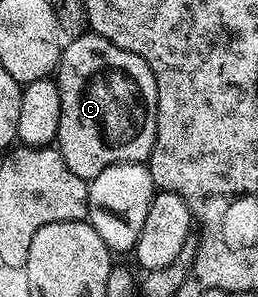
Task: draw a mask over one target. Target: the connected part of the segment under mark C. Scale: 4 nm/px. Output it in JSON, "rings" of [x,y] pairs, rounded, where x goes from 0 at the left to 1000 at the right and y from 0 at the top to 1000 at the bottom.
{"rings":[[[341,108],[240,158],[221,273],[236,310],[221,502],[298,593],[349,606],[457,545],[581,535],[609,418],[609,276],[547,189]]]}

